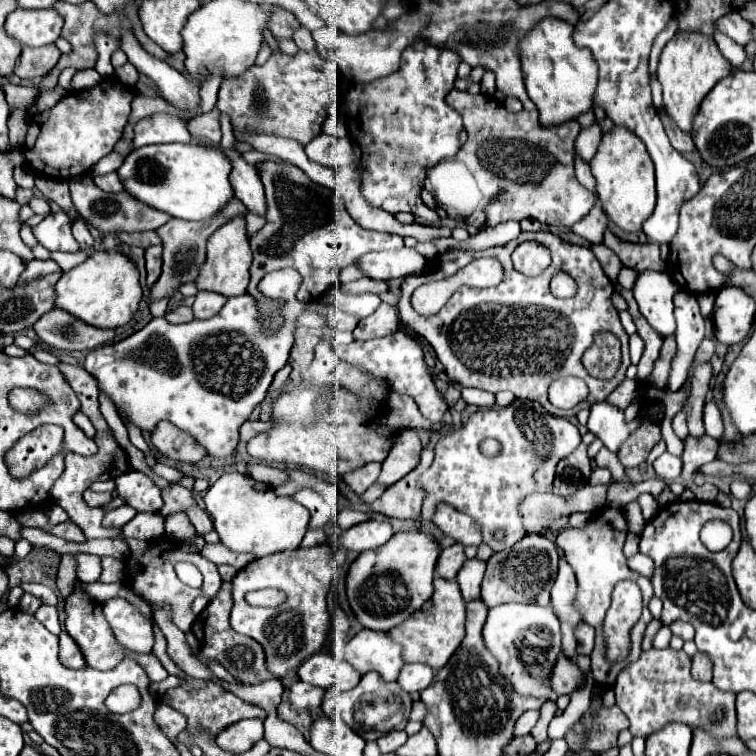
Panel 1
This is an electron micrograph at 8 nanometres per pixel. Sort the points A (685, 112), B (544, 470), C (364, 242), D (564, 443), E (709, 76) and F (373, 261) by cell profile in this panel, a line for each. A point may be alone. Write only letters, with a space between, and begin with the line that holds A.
A E
B D
C
F

